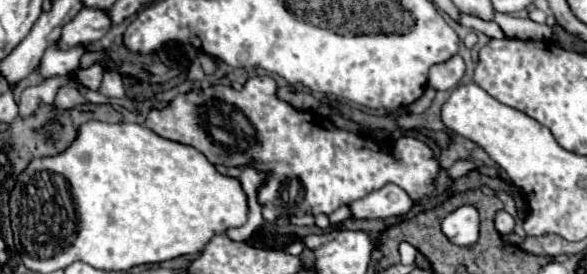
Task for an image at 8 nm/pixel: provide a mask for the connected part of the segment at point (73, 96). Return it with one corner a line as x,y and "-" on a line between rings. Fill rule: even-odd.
67,86
59,88
57,98
55,98
55,106
67,106
67,108
83,104
83,102
87,102
87,100
75,88
67,88

